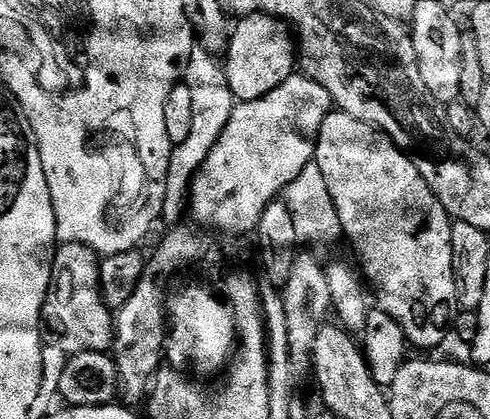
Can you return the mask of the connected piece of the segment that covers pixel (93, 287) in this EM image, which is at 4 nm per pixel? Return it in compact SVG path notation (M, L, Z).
M60 244L52 259L52 281L48 287L48 298L44 301L43 327L51 339L62 350L70 354L77 352L108 352L114 335L114 312L106 306L100 293L100 260L94 250L84 244Z

